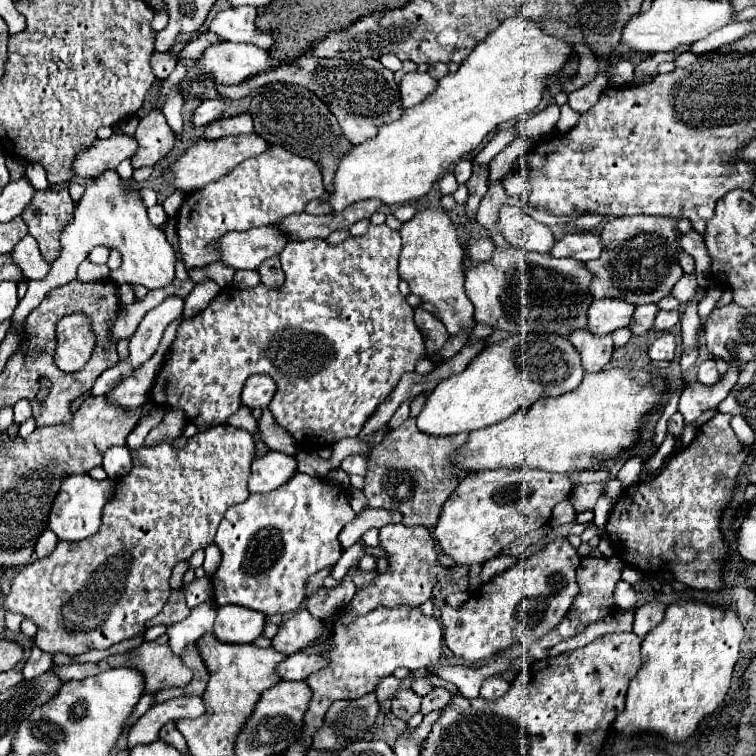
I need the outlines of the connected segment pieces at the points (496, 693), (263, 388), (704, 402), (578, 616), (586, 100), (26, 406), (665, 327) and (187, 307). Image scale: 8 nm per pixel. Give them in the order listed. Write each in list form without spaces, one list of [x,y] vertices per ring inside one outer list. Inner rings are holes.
[[[488,677],[480,689],[480,697],[488,699],[488,701],[498,699],[508,691],[508,687],[510,687],[510,683],[504,681],[502,677]]]
[[[252,375],[250,379],[246,379],[244,383],[244,389],[242,389],[242,405],[254,409],[254,407],[268,407],[272,395],[276,391],[276,385],[272,381],[272,377],[268,375]]]
[[[692,383],[682,391],[678,411],[682,411],[686,425],[696,427],[696,419],[704,411],[718,407],[722,401],[724,399],[720,399],[720,389],[716,385],[708,387],[708,385],[702,385],[702,383]]]
[[[584,557],[580,567],[578,567],[578,579],[580,579],[580,595],[576,597],[576,603],[572,603],[568,615],[564,617],[564,623],[560,623],[560,627],[556,627],[556,631],[550,631],[548,635],[544,635],[540,641],[532,643],[532,651],[536,651],[536,655],[546,657],[548,651],[564,641],[570,639],[574,635],[578,635],[580,631],[586,629],[586,625],[590,625],[592,621],[604,619],[612,609],[614,609],[614,591],[616,591],[616,583],[620,581],[620,573],[624,569],[624,561],[622,559],[596,559],[596,557]]]
[[[612,65],[606,67],[604,71],[600,71],[600,73],[596,75],[596,79],[594,79],[592,83],[588,83],[586,87],[582,87],[582,89],[578,89],[578,91],[572,91],[572,93],[568,95],[568,105],[570,105],[574,111],[578,111],[578,113],[588,111],[588,109],[598,101],[600,91],[604,91],[604,89],[608,87],[610,75],[612,75]]]
[[[20,401],[20,403],[16,403],[16,405],[14,405],[14,423],[16,423],[16,425],[22,425],[30,415],[32,415],[30,403]]]
[[[674,309],[674,311],[658,311],[654,329],[656,331],[670,331],[678,321],[680,321],[680,311],[678,309]]]
[[[206,281],[206,283],[198,283],[194,287],[194,291],[186,297],[184,301],[184,311],[182,311],[182,319],[190,319],[192,315],[198,315],[200,311],[204,311],[208,307],[208,303],[216,297],[218,293],[218,285],[214,281]]]

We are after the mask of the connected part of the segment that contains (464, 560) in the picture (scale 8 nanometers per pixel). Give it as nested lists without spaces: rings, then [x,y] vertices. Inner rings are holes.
[[[500,467],[470,473],[448,497],[448,503],[444,503],[434,537],[442,551],[458,565],[482,565],[500,555],[500,551],[520,535],[532,533],[550,521],[552,509],[564,501],[574,487],[570,481],[572,473],[574,471],[552,473],[528,467]]]

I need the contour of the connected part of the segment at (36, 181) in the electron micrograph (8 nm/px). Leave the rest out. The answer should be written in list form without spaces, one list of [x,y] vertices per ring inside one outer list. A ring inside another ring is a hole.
[[[28,163],[24,177],[26,177],[36,189],[46,189],[46,187],[50,185],[48,179],[46,179],[46,171],[44,171],[44,167],[42,167],[40,163]]]

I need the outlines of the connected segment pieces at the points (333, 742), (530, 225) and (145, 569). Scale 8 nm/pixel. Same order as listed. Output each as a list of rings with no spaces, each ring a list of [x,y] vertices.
[[[376,693],[352,701],[334,701],[324,717],[324,725],[312,737],[312,749],[338,751],[364,739],[378,715]]]
[[[502,207],[498,227],[502,229],[506,241],[522,251],[550,253],[556,243],[550,227],[536,223],[518,207]]]
[[[216,425],[194,435],[184,449],[162,443],[132,451],[132,471],[116,481],[114,497],[106,503],[102,513],[100,531],[92,535],[92,539],[84,539],[84,543],[58,541],[50,557],[24,565],[12,579],[12,589],[4,607],[36,621],[38,635],[34,643],[38,649],[52,655],[80,655],[90,649],[108,649],[120,641],[138,637],[144,631],[144,623],[166,605],[174,565],[190,559],[194,551],[208,547],[214,541],[216,527],[226,509],[248,499],[250,493],[246,483],[252,457],[252,435],[230,425]]]

